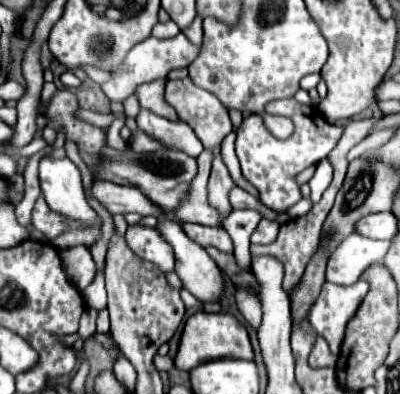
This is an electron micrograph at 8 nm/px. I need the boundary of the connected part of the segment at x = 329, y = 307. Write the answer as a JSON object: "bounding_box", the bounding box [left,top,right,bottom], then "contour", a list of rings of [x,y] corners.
{"bounding_box":[309,279,369,355],"contour":[[[363,279],[355,285],[325,283],[317,301],[313,303],[309,321],[313,329],[327,339],[333,355],[339,355],[339,347],[345,335],[345,323],[355,315],[367,291],[369,283]]]}

